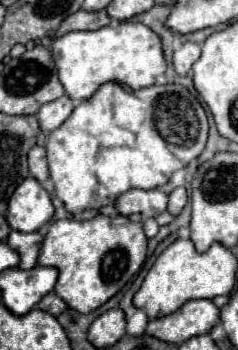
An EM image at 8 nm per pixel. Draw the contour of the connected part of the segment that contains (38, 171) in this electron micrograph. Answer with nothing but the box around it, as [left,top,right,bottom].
[29,145,49,183]

